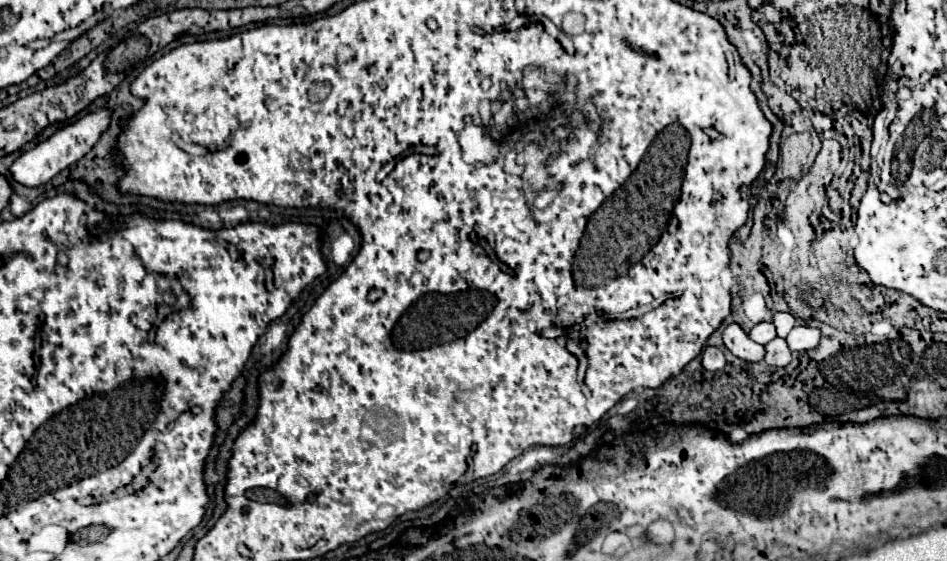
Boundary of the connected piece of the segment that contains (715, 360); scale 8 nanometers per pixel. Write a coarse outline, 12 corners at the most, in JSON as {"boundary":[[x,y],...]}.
{"boundary":[[705,347],[703,367],[721,371],[725,355],[717,347]]}

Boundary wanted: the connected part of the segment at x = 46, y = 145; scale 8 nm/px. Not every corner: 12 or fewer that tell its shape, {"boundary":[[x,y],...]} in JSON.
{"boundary":[[109,107],[23,151],[11,179],[39,187],[77,163],[107,131]]}

